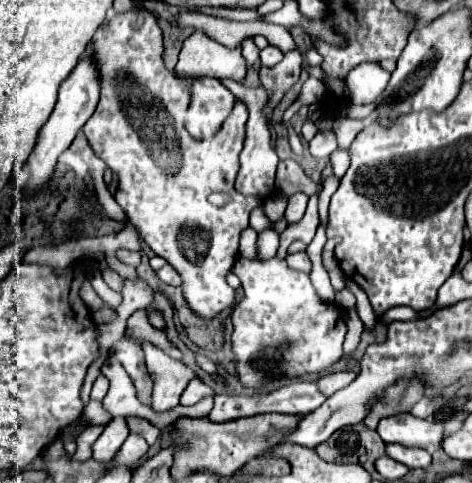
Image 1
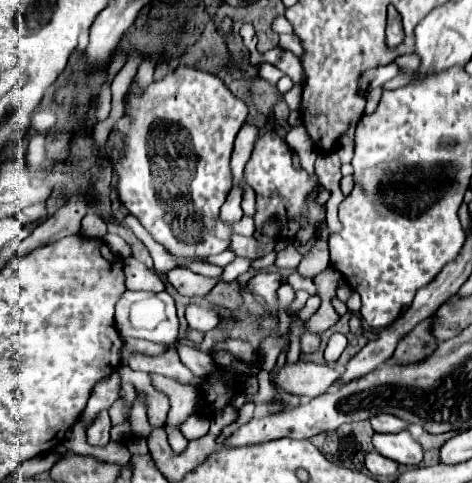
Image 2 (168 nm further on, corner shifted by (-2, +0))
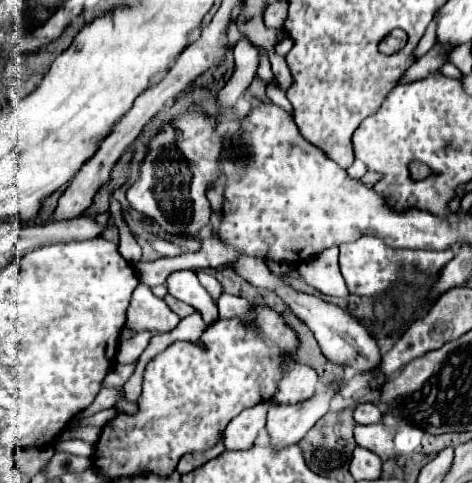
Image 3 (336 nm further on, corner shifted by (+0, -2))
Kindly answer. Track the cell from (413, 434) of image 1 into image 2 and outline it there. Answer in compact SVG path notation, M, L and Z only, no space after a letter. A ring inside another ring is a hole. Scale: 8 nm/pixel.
M384 413L370 417L370 423L372 423L372 429L378 433L398 433L398 431L408 427L406 421L398 421L398 417L390 417Z

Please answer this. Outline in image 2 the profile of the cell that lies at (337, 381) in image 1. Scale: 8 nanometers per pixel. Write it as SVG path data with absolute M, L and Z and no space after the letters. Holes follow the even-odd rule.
M300 359L296 363L284 363L274 377L274 385L284 393L292 393L302 399L314 399L334 385L338 377L340 373L330 365L318 365Z

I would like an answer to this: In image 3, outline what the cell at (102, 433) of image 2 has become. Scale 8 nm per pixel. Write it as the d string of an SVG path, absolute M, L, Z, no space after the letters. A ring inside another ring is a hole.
M60 441L56 445L56 451L70 453L70 455L82 455L82 457L92 457L94 455L94 445L88 441Z

